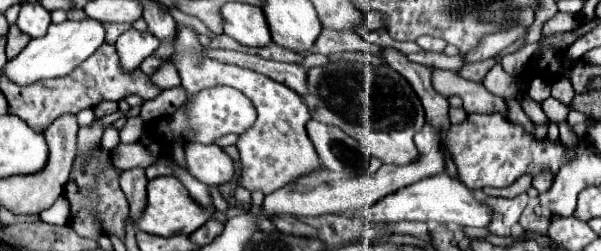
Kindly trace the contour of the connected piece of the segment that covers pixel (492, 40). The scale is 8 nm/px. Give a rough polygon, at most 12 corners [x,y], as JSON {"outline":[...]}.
{"outline":[[524,28],[486,36],[480,48],[466,54],[466,62],[496,56],[526,34]]}

